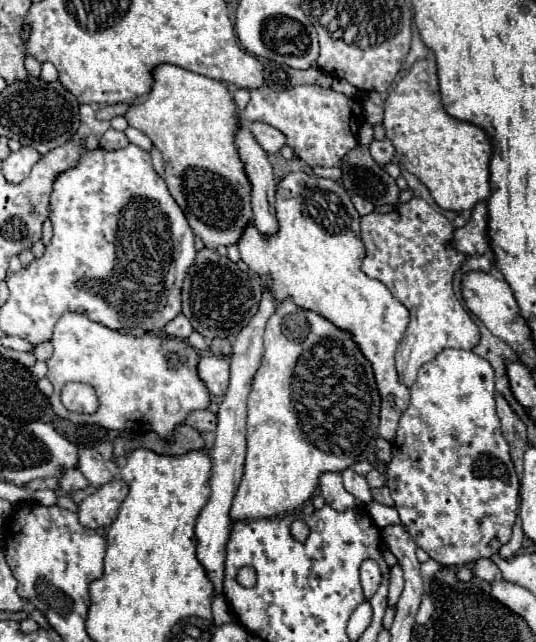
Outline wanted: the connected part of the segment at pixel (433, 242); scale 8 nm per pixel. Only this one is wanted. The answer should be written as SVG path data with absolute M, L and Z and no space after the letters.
M422 198L398 204L394 212L372 212L362 216L362 242L366 246L364 272L382 284L412 312L410 326L404 332L396 352L396 368L402 384L412 386L422 364L434 360L444 348L472 350L480 340L480 330L468 310L454 294L454 274L466 256L452 246L454 228L450 220L436 212Z

